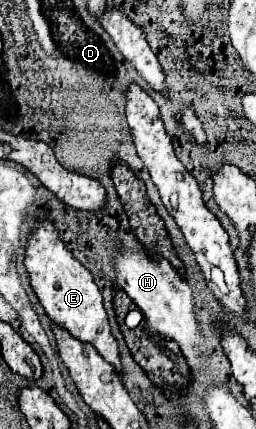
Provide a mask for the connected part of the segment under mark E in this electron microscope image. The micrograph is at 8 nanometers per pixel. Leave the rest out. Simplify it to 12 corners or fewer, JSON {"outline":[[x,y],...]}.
{"outline":[[53,222],[27,238],[25,270],[47,316],[119,370],[93,276]]}

